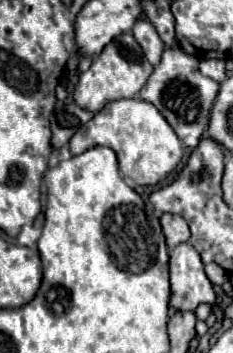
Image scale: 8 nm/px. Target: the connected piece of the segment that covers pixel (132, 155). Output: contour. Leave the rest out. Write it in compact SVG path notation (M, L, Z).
M136 97L112 101L102 111L98 111L86 125L82 125L82 129L78 129L78 133L74 133L74 137L70 139L70 153L80 155L96 145L114 149L120 161L122 175L130 177L136 185L158 185L176 169L184 155L182 141L178 139L170 123L152 103Z

